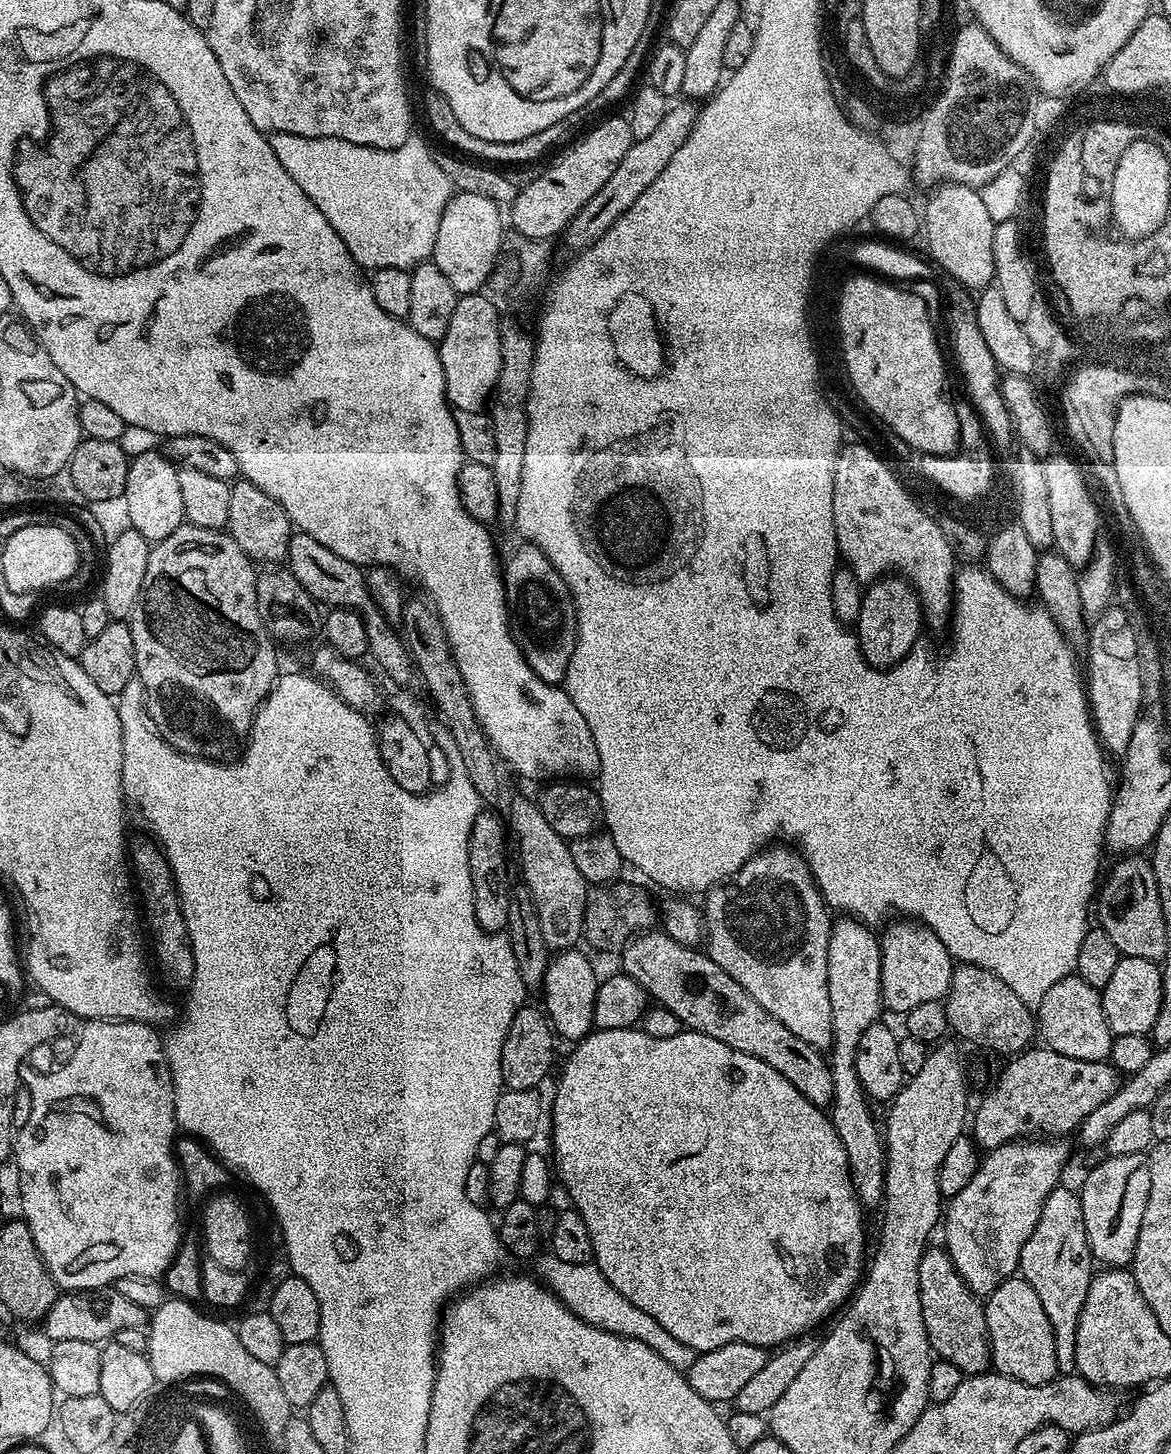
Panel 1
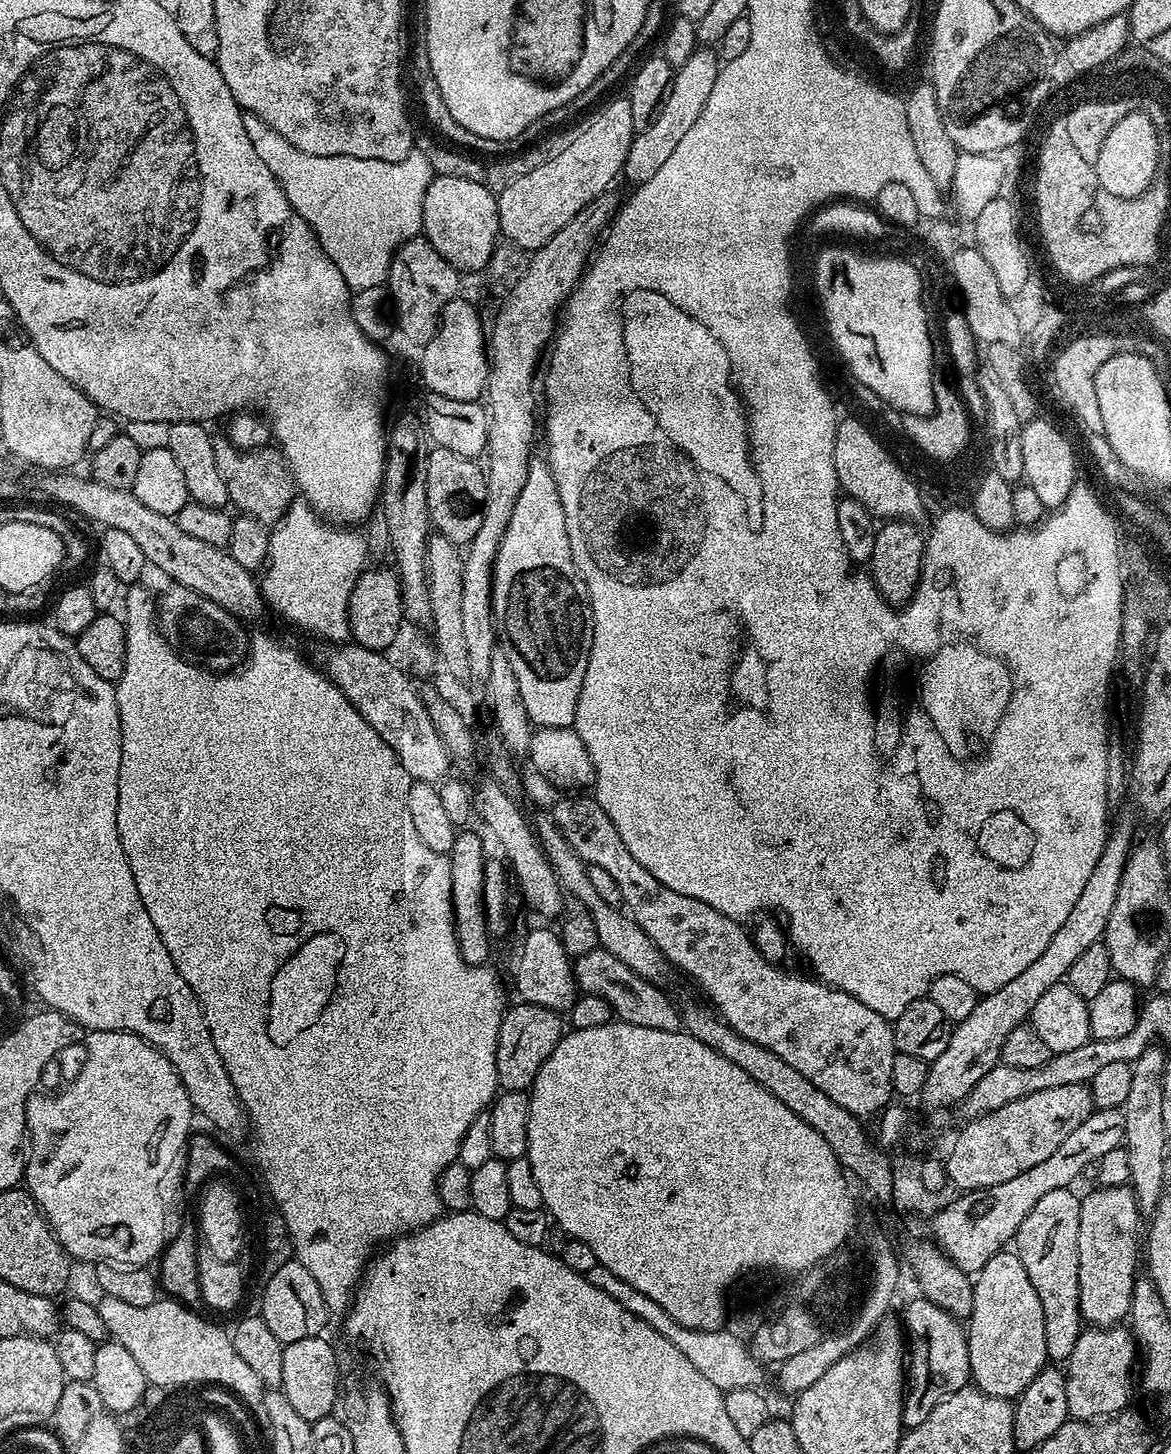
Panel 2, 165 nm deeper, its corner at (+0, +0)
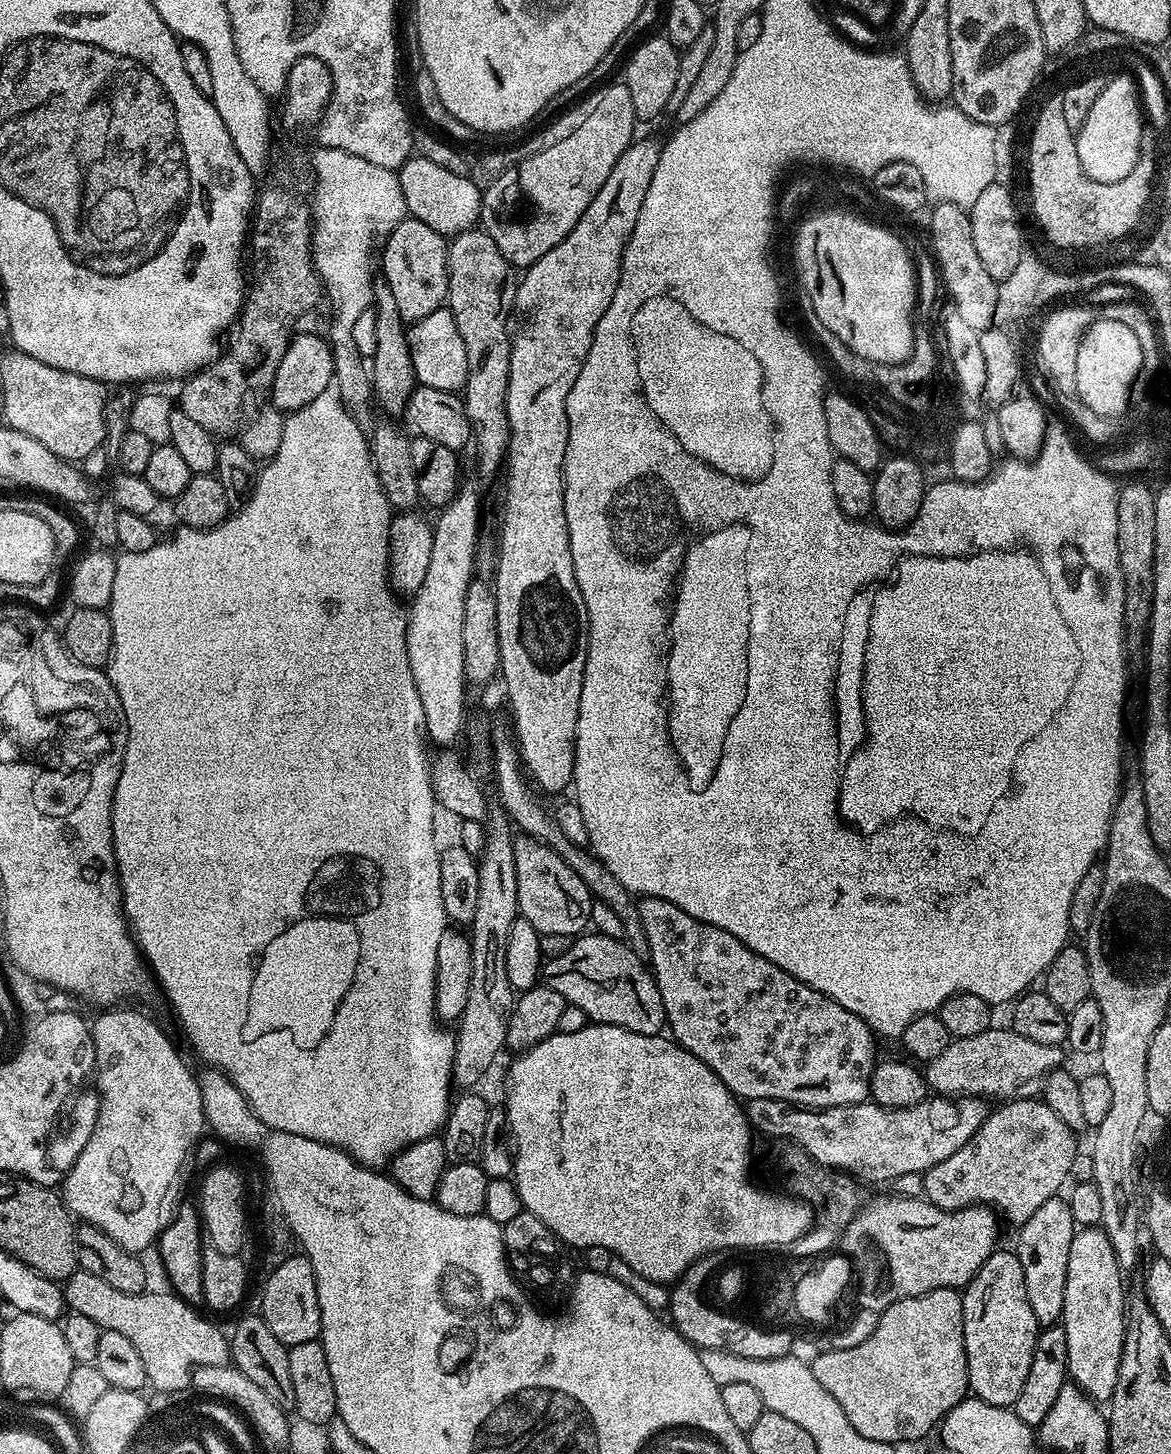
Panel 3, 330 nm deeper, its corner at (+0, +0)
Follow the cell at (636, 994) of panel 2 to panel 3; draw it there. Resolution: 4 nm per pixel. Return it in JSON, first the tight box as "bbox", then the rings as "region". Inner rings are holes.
{"bbox":[543,934,666,1035],"region":[[[584,934],[573,939],[570,950],[549,959],[543,965],[543,983],[547,984],[549,988],[558,990],[558,994],[562,994],[562,998],[568,1004],[578,1006],[578,1010],[582,1010],[588,1015],[589,1021],[625,1028],[634,1034],[661,1035],[666,1028],[662,994],[658,994],[656,979],[652,977],[649,965],[634,949],[628,947],[624,940],[615,940],[599,934],[588,935]]]}

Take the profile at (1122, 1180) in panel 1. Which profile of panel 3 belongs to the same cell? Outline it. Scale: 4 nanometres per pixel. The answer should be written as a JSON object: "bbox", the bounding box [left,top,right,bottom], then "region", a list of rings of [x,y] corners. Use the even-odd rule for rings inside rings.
{"bbox":[1062,1228,1126,1402],"region":[[[1080,1228],[1074,1242],[1070,1242],[1070,1259],[1066,1261],[1066,1302],[1062,1323],[1066,1330],[1066,1354],[1068,1355],[1068,1379],[1094,1402],[1111,1401],[1114,1386],[1118,1382],[1120,1359],[1124,1349],[1126,1331],[1126,1295],[1124,1296],[1125,1273],[1114,1258],[1114,1246],[1103,1228]]]}

